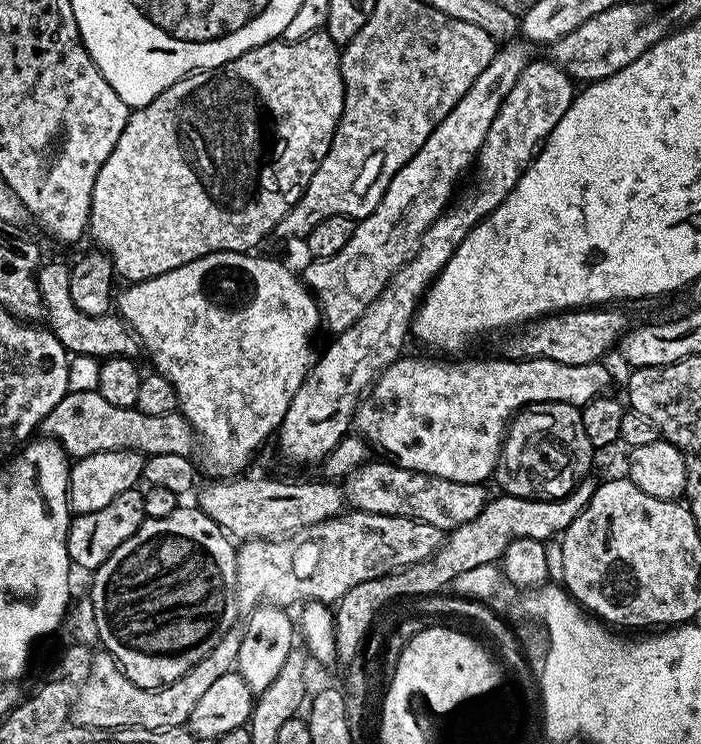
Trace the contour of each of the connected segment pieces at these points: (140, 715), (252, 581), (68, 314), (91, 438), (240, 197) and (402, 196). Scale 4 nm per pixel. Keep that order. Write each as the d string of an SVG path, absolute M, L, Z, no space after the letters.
M217 650L205 651L185 676L179 676L173 684L159 690L134 686L109 652L97 651L92 657L90 674L72 706L71 723L78 728L184 728L191 721L194 706L198 706L202 694L206 694L222 674L236 667L235 651L219 653Z
M355 510L299 528L290 536L275 540L245 540L236 549L238 608L247 614L252 611L254 602L257 605L289 606L328 599L338 601L346 590L358 586L358 582L422 562L438 551L441 543L441 528L430 526L425 520Z
M56 260L50 261L49 264L48 261L41 263L40 271L36 273L36 281L42 294L47 327L60 339L62 346L67 348L69 353L97 358L137 355L137 337L129 331L119 315L91 316L84 314L74 304L74 298L70 298L70 268L67 263L59 264Z
M69 391L68 395L62 398L62 402L58 402L58 406L54 406L54 410L50 410L50 414L43 422L42 432L47 439L57 440L72 458L98 454L106 450L126 450L127 448L148 456L182 454L191 457L193 455L192 447L197 447L198 444L198 437L192 430L192 424L183 412L177 410L170 414L142 414L136 407L114 406L111 402L106 402L106 398L102 398L102 394L98 391Z
M323 30L301 40L269 40L262 46L246 50L246 54L226 62L220 68L209 68L182 77L174 82L174 86L162 90L162 94L158 94L154 102L129 111L126 126L114 150L110 150L110 158L106 158L106 162L100 167L100 173L94 182L88 219L88 232L96 239L95 247L111 258L115 275L125 276L125 281L128 282L152 280L155 276L161 276L175 268L188 268L195 260L217 252L247 253L255 249L252 247L267 232L275 233L276 223L302 198L310 178L314 178L314 170L318 170L322 158L326 158L330 150L332 135L344 109L340 53L341 49Z
M504 46L497 51L490 66L478 74L474 86L470 86L454 110L442 118L414 158L394 174L390 186L386 186L386 194L382 194L382 202L357 223L350 242L346 242L334 258L309 263L309 268L302 272L302 279L314 293L327 323L328 320L332 323L333 333L349 328L372 305L374 298L382 294L393 274L415 252L425 230L453 199L452 187L456 179L473 167L486 133L490 131L490 122L494 122L494 114L498 114L518 74L522 74L530 62L530 56L522 49L512 47L516 46Z

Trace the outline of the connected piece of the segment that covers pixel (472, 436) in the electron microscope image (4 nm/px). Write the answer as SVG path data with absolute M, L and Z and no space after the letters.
M405 355L376 377L356 407L354 428L373 449L381 448L389 461L415 472L425 472L450 482L484 484L495 473L506 429L525 406L575 404L583 406L609 391L612 376L603 363L566 366L553 360L507 358L472 360L469 364L447 364L444 360L419 360Z

